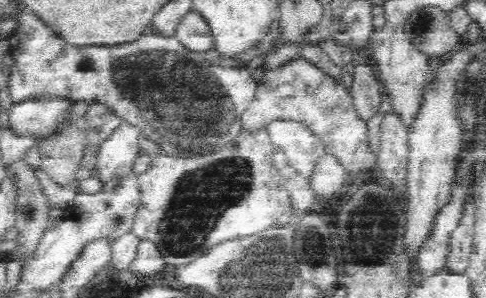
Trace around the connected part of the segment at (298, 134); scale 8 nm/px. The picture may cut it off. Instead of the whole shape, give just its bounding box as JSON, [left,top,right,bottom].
[268,121,326,179]

